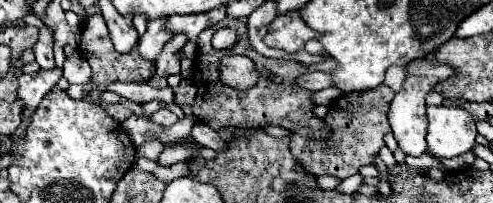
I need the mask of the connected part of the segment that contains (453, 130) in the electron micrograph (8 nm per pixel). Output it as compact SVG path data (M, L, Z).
M460 106L428 108L428 148L442 158L454 158L468 152L476 138L474 118Z

